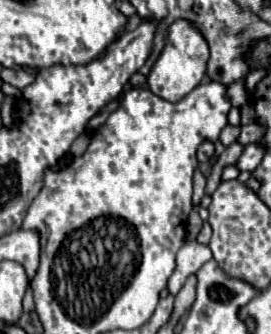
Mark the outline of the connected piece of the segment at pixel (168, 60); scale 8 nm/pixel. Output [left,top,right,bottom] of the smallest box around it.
[147,21,209,103]

